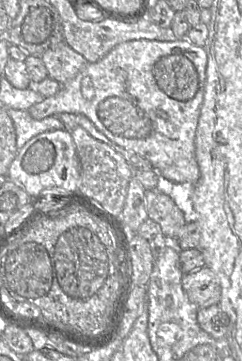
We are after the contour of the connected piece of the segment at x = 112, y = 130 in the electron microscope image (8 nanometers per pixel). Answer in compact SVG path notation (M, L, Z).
M187 39L176 41L132 40L114 47L95 63L88 63L53 96L33 105L28 112L35 120L62 113L84 115L108 139L147 159L162 179L195 184L200 170L195 155L195 135L206 86L206 51Z

